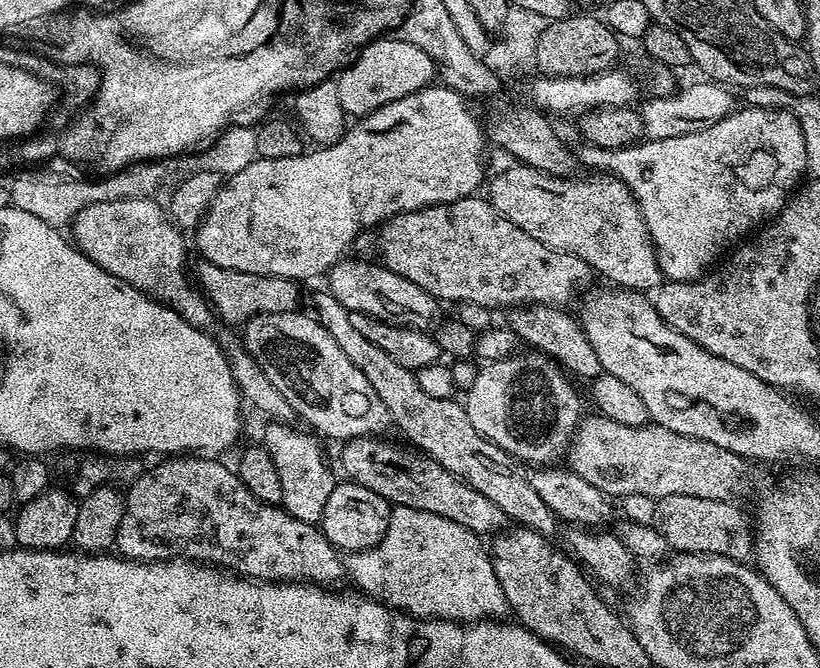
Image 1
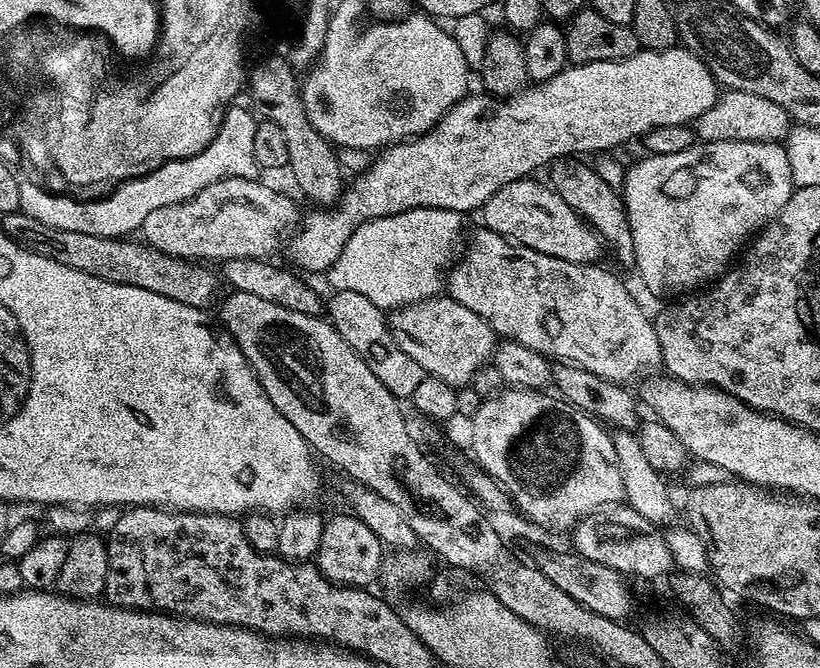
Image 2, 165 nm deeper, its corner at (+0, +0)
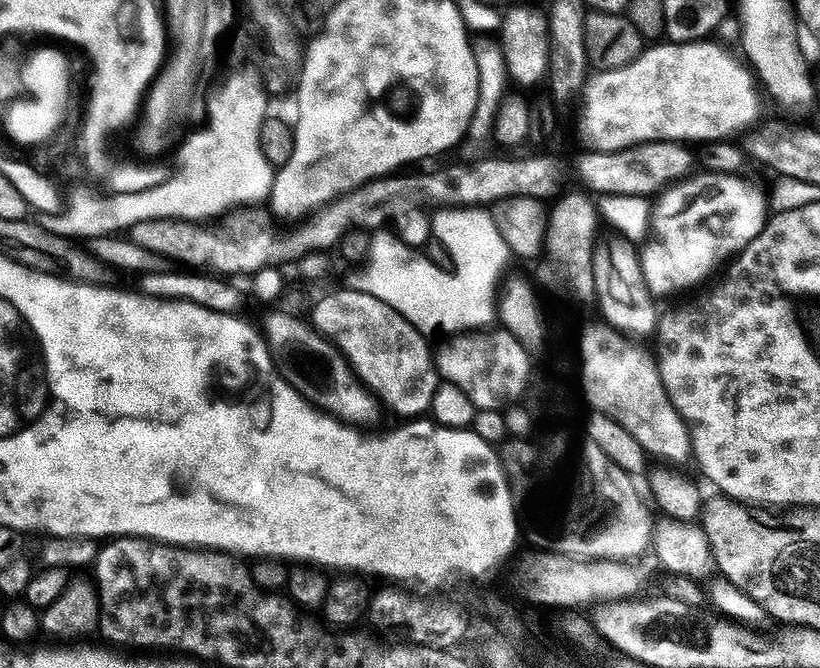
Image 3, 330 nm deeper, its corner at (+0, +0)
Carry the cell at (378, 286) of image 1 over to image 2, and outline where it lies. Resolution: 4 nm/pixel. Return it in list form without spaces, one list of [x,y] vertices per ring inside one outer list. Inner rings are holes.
[[[447,294],[420,300],[417,304],[405,304],[395,309],[387,317],[387,322],[396,345],[406,350],[425,374],[442,378],[442,382],[457,390],[473,383],[476,371],[493,359],[498,344],[496,333],[486,321]]]

